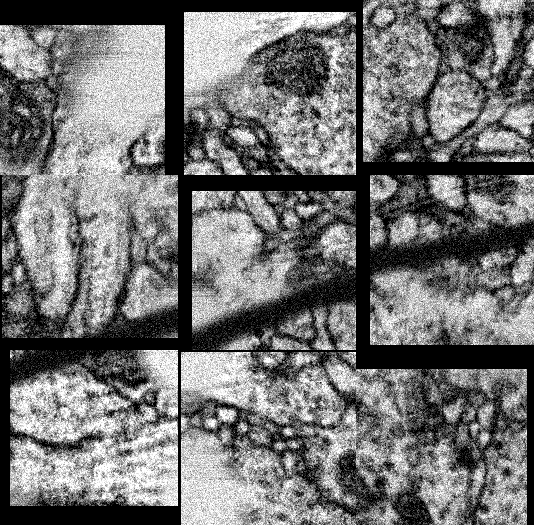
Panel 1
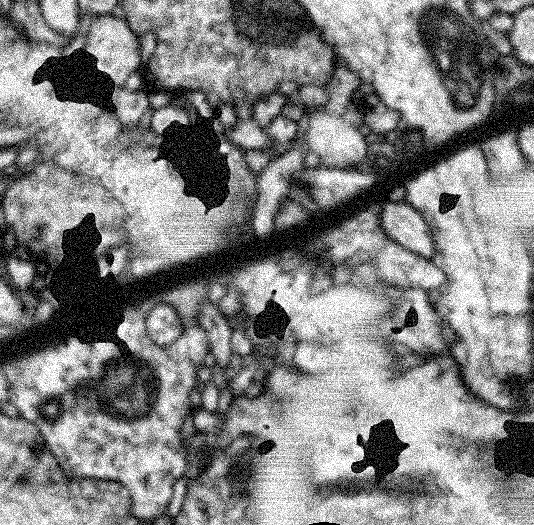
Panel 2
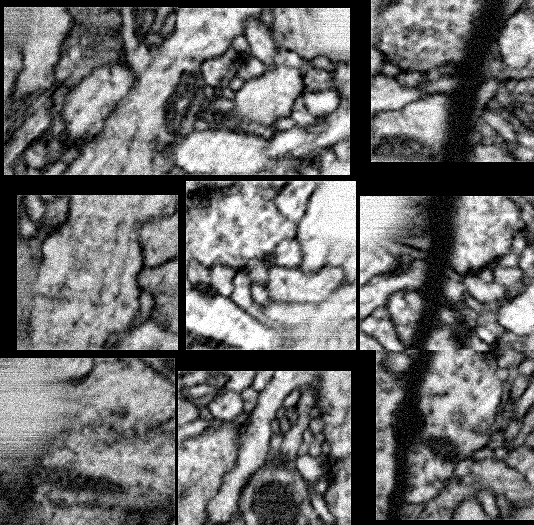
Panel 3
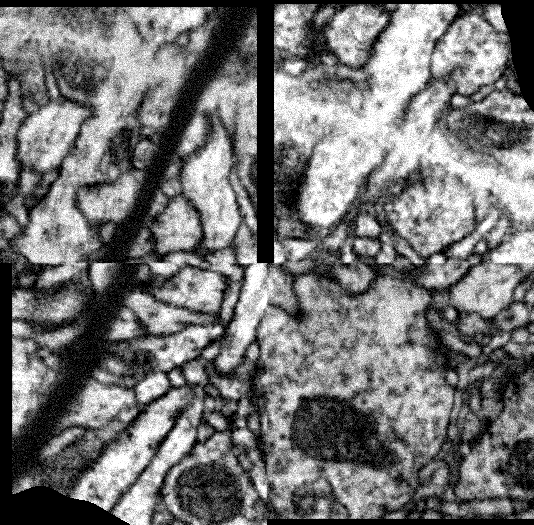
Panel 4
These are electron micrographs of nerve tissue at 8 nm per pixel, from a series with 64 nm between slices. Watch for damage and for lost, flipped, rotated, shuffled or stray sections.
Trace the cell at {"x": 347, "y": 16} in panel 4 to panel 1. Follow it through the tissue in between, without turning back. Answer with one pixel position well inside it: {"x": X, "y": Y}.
{"x": 458, "y": 98}

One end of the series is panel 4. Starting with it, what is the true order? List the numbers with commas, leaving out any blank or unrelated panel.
4, 3, 2, 1

